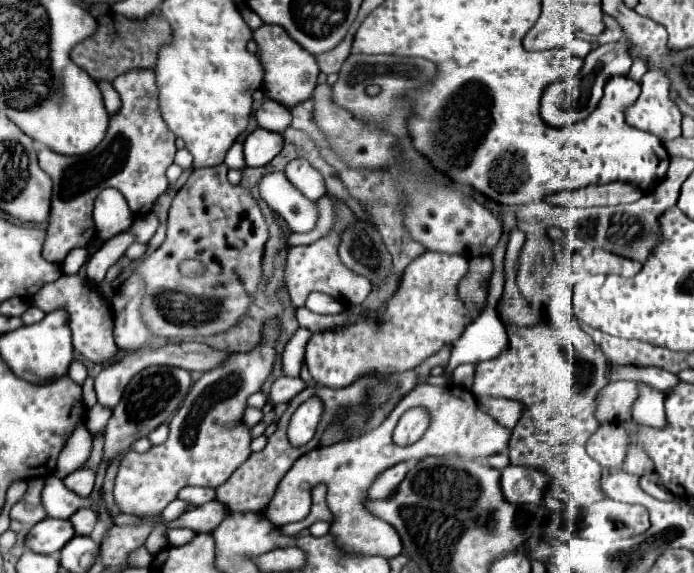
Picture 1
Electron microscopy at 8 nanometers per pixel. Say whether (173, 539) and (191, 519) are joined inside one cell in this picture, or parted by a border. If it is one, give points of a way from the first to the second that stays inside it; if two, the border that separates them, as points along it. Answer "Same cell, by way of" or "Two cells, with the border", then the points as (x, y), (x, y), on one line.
Two cells, with the border (168, 530), (176, 527), (189, 527), (190, 529), (192, 529), (192, 531), (195, 531), (197, 534)

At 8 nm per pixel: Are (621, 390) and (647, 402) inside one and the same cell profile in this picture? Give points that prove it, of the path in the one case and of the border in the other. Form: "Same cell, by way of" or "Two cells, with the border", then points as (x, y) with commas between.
Two cells, with the border (638, 384), (639, 397), (637, 401), (634, 403), (631, 414), (633, 415), (633, 418), (637, 422), (639, 422), (640, 425)

